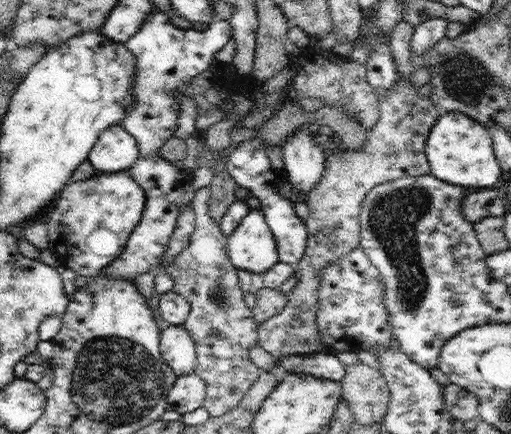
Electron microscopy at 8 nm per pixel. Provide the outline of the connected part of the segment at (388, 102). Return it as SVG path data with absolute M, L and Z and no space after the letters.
M401 19L390 33L391 51L400 78L394 87L380 93L379 120L373 129L369 129L366 144L358 149L346 149L338 156L332 154L327 157L323 177L307 195L305 201L309 215L304 222L308 229L308 240L303 257L295 265L297 284L287 294L288 302L283 311L259 324L257 329L258 345L275 360L289 355L322 352L316 323L322 269L360 246L360 211L366 193L388 181L431 173L425 146L429 132L440 116L432 99L423 98L409 82L409 75L415 70L410 55L413 32L414 27Z

